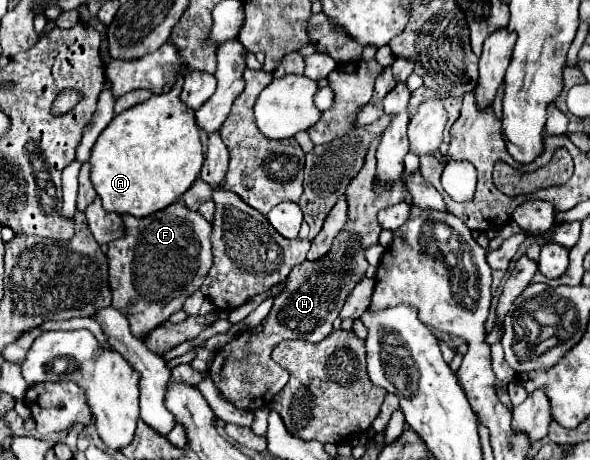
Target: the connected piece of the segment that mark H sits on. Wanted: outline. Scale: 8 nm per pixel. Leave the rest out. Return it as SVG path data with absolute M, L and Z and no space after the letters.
M378 141L372 143L366 155L366 163L358 173L358 177L352 179L350 185L346 187L348 221L342 227L342 231L334 237L332 249L318 261L304 261L302 265L294 267L288 275L288 283L284 291L278 297L274 297L274 305L268 317L256 329L236 337L224 349L216 351L216 357L212 359L208 369L210 377L214 385L220 389L220 393L238 409L254 411L262 405L268 407L272 403L272 397L288 383L290 377L286 369L276 365L270 359L274 345L278 345L282 339L306 339L312 343L322 341L334 329L332 323L340 315L342 305L348 299L348 293L364 277L368 269L368 261L364 253L368 247L378 243L378 237L382 233L382 227L378 223L378 213L386 207L402 203L406 191L404 183L400 181L396 183L396 187L392 187L388 193L382 193L380 197L372 193L372 181L376 175L376 157L374 157L376 147Z

